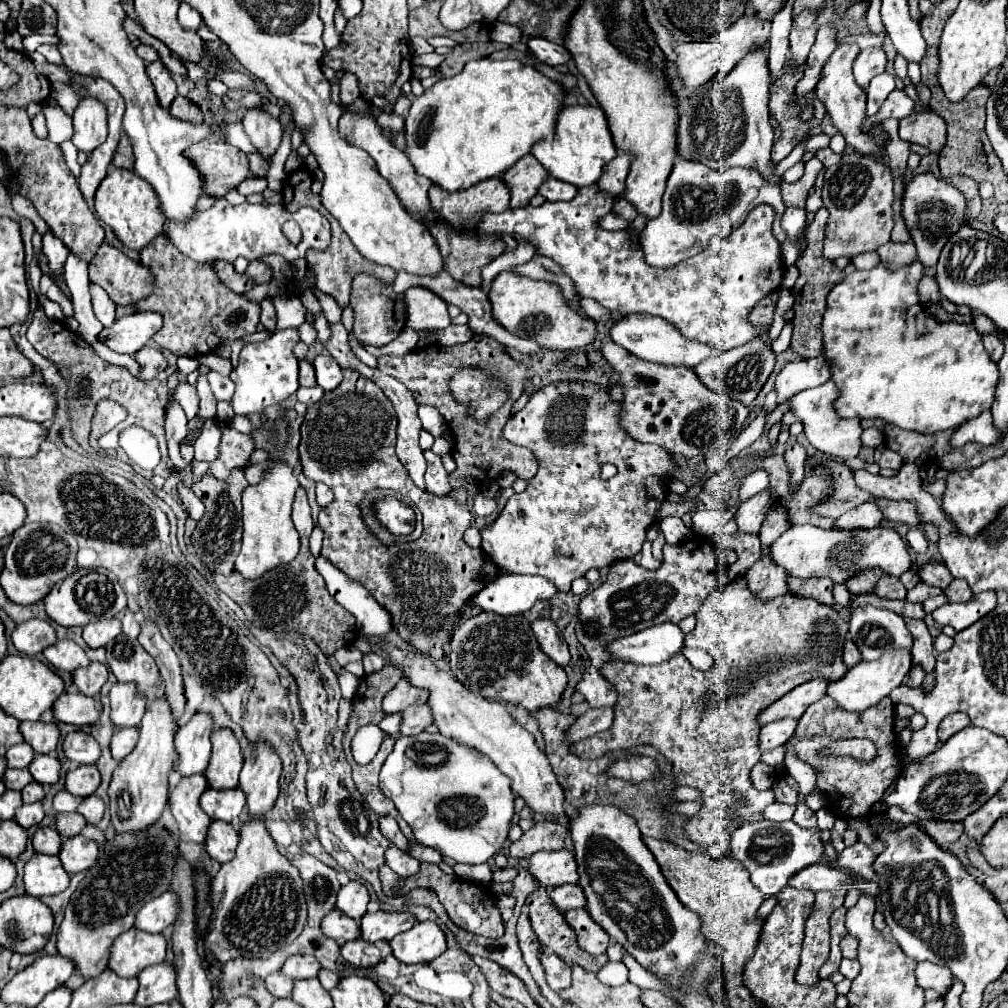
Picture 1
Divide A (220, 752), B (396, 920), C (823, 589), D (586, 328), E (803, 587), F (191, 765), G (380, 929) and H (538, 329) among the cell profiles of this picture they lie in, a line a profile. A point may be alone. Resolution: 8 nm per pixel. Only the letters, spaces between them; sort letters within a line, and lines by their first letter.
A
B G
C E
D H
F

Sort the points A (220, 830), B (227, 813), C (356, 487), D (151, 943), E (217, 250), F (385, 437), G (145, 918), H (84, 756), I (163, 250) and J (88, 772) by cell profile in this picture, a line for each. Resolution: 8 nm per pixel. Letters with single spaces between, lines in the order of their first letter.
A
B
C F
D
E
G
H
I
J

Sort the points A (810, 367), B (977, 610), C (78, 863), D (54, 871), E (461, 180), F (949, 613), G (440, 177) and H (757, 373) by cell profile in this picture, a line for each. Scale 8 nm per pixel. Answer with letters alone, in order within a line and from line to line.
A
B F
C
D
E G
H

